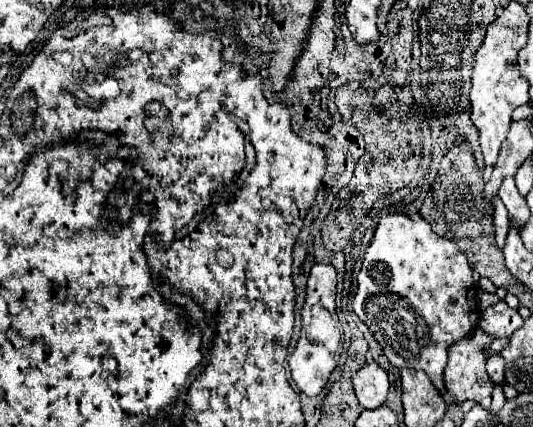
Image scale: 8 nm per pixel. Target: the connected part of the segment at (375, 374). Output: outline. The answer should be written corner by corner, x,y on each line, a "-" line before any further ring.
371,359
363,367
359,367
353,373
351,381
357,401
363,409
377,409
385,403
389,393
389,379
377,361

